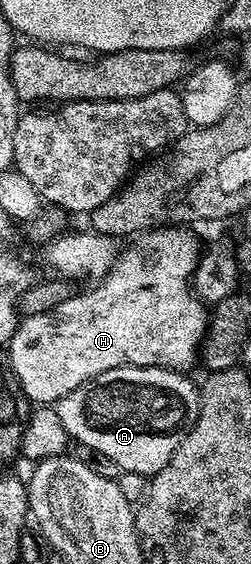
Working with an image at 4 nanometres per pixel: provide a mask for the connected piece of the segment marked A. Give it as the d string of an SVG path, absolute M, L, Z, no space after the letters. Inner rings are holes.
M124 365L123 367L115 367L111 371L103 371L103 375L95 375L89 381L85 381L79 387L75 387L75 391L71 391L61 401L56 402L55 408L59 419L63 419L63 427L69 432L70 438L74 442L77 441L81 445L86 445L89 451L107 455L112 462L117 463L122 474L138 473L144 479L152 478L154 473L163 471L163 467L167 467L167 463L171 459L171 455L179 447L179 443L183 443L183 439L191 431L191 427L195 423L195 419L199 415L199 407L201 406L200 388L186 375L184 372L175 369L160 369L159 367L147 367L146 365Z

